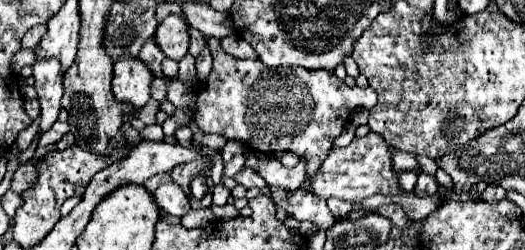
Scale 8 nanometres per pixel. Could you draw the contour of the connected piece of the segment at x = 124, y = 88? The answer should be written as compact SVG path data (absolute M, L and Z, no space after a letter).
M122 55L114 63L114 79L112 91L118 101L130 101L134 109L140 109L150 99L150 85L154 75L150 75L150 67L142 63L134 55Z

